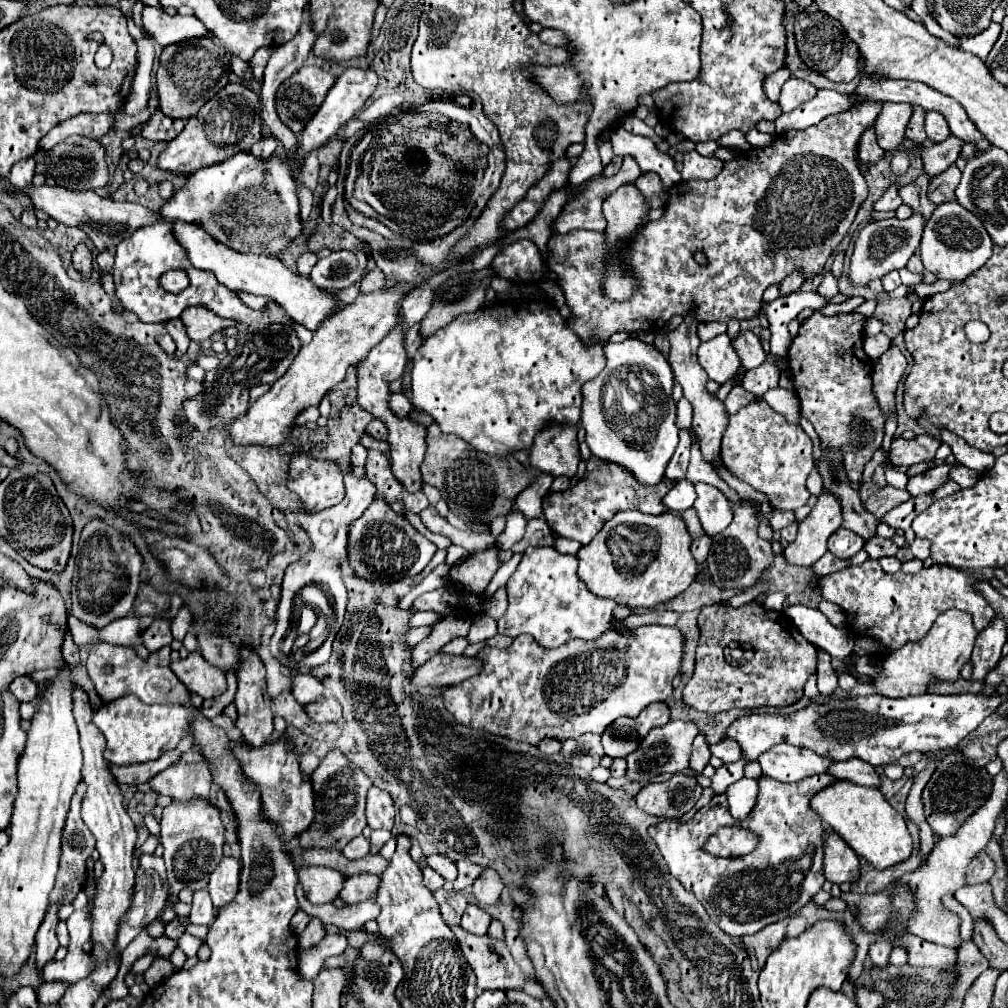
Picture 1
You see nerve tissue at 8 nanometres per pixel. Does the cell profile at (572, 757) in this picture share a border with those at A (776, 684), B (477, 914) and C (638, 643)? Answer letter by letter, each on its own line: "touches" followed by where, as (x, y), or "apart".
A: apart
B: apart
C: touches (582, 736)

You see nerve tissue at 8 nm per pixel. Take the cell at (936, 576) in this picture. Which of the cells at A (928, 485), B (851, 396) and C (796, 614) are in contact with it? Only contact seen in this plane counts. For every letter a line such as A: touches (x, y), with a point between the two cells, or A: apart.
A: apart
B: apart
C: touches (849, 632)

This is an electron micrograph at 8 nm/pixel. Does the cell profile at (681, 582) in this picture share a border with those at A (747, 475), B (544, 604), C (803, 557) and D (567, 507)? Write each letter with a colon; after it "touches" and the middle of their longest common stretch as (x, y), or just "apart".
A: apart
B: touches (588, 588)
C: apart
D: touches (620, 512)

